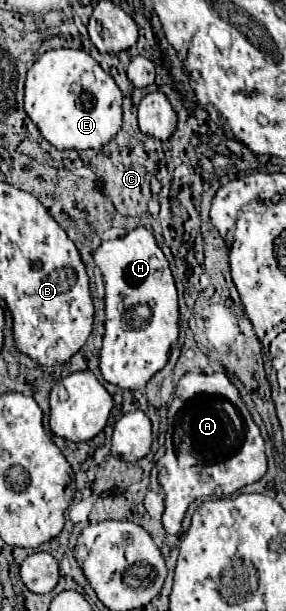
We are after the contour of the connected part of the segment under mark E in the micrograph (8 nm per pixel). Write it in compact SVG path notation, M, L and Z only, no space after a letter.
M51 49L27 71L25 111L57 149L99 149L121 129L121 89L89 53Z

